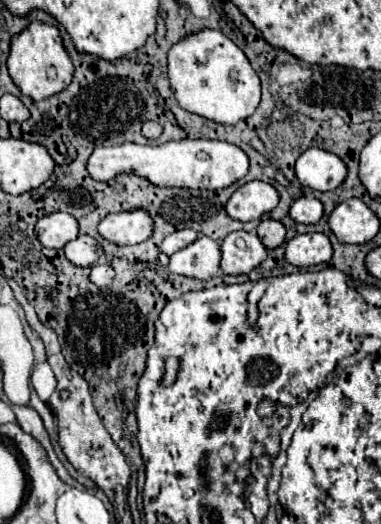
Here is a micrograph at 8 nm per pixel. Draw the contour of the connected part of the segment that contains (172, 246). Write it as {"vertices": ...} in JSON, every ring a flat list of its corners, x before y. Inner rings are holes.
{"vertices":[[182,229,182,231,176,231,176,233,168,235,168,237,162,241,160,249,162,249,162,253,166,253,166,255,170,257,170,255,174,255,176,251,180,251,180,249,188,247,190,243,194,243,196,239,198,239,198,233,196,233,196,231,192,231,192,229]]}

